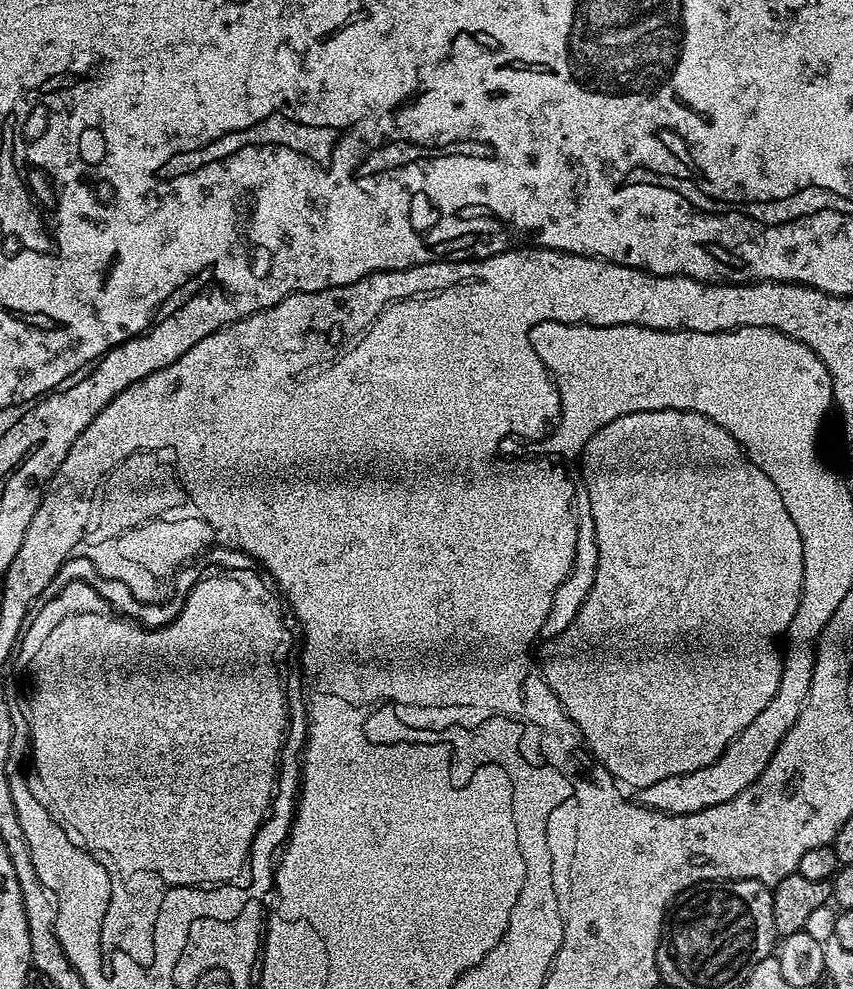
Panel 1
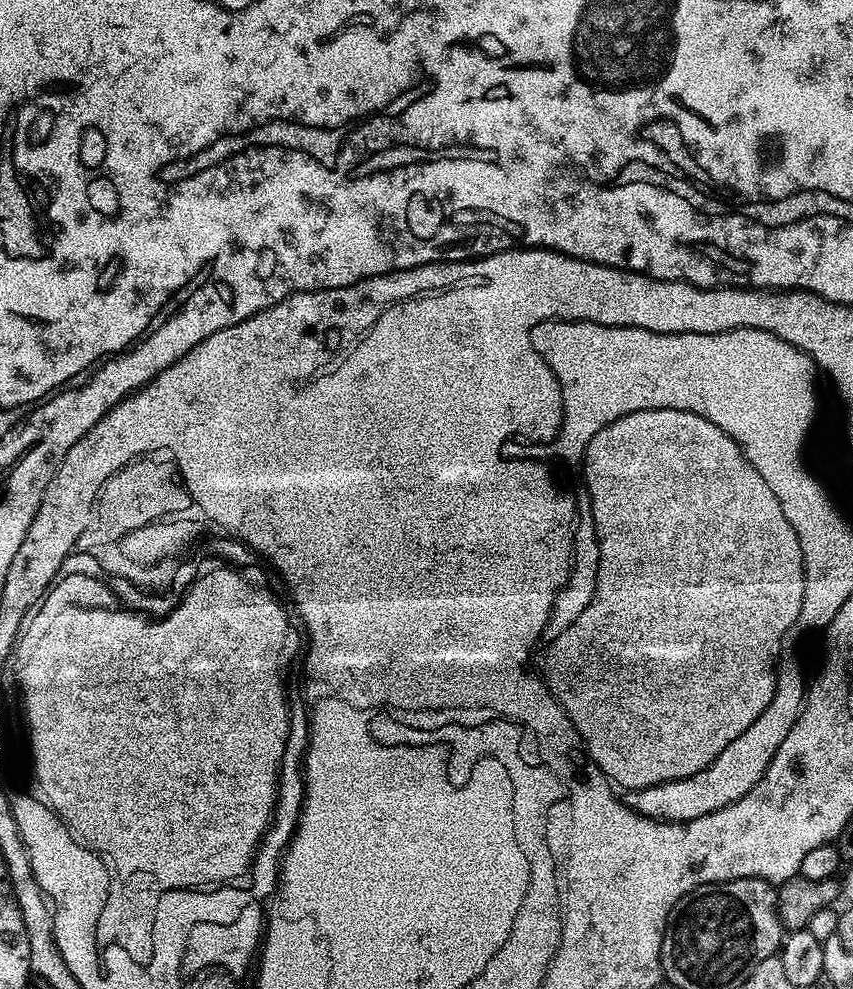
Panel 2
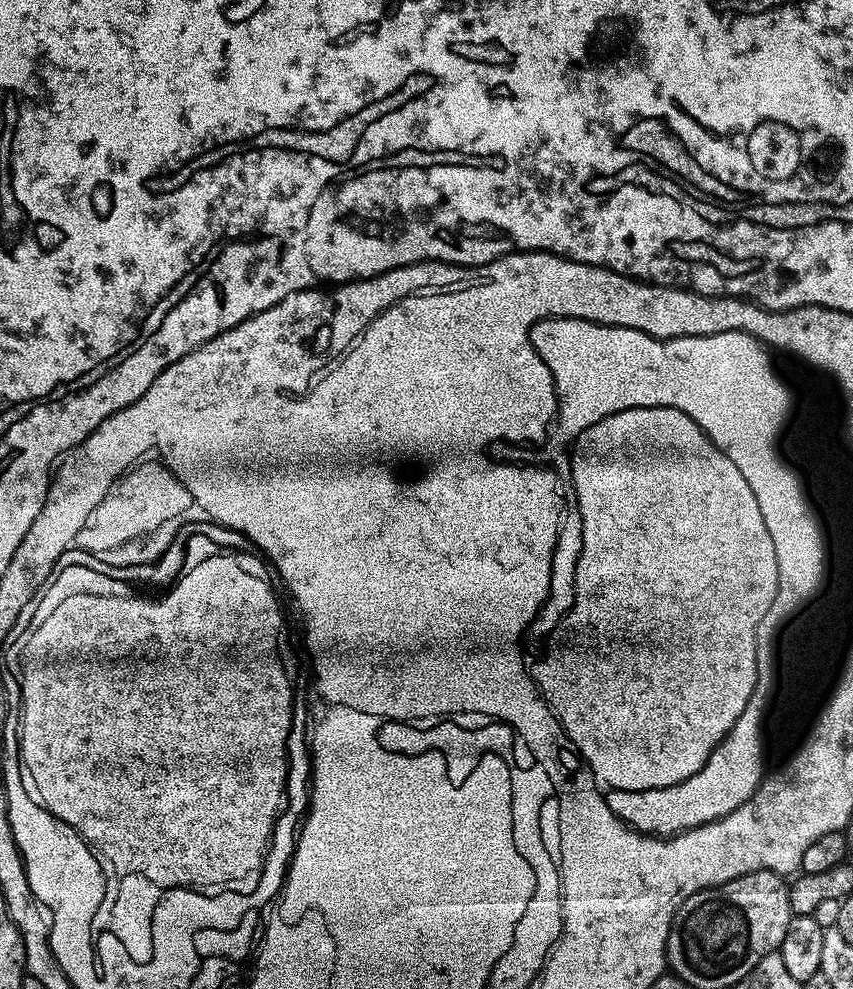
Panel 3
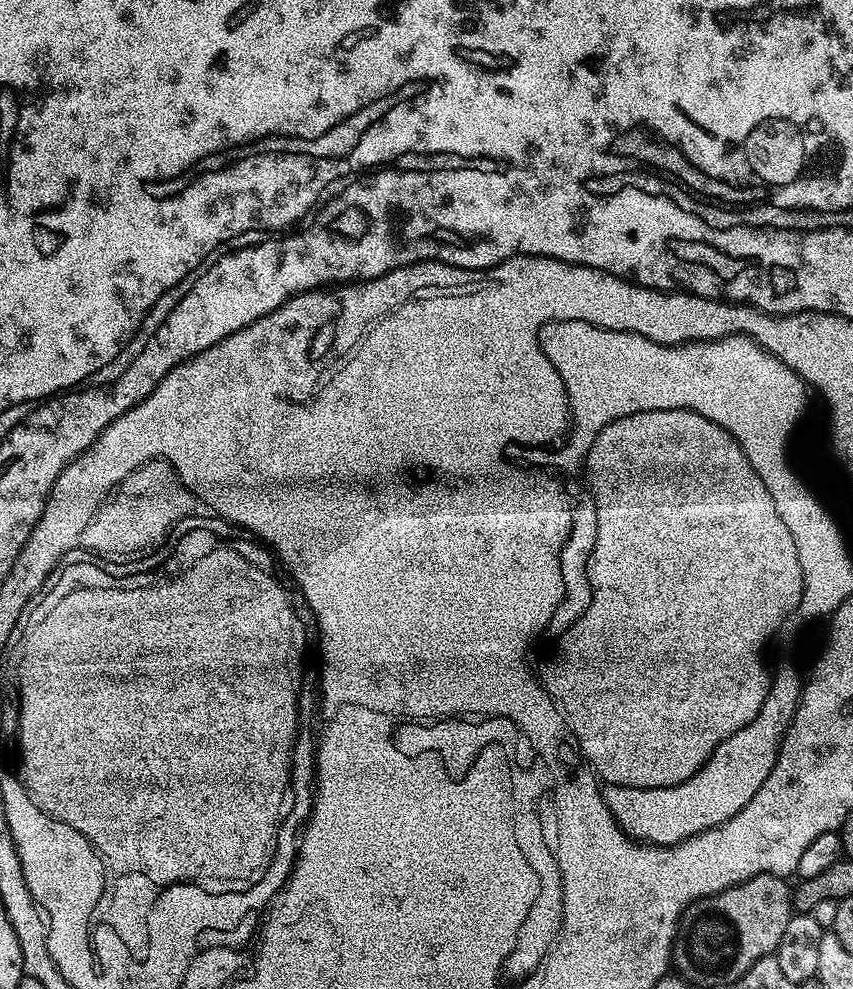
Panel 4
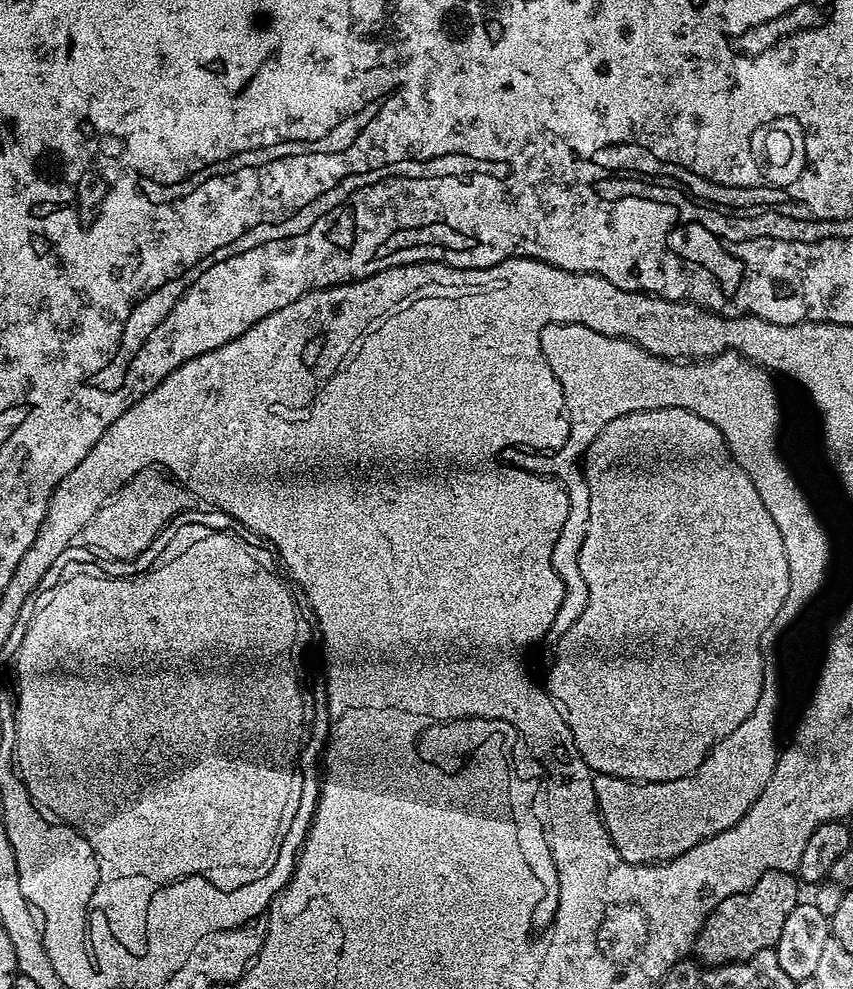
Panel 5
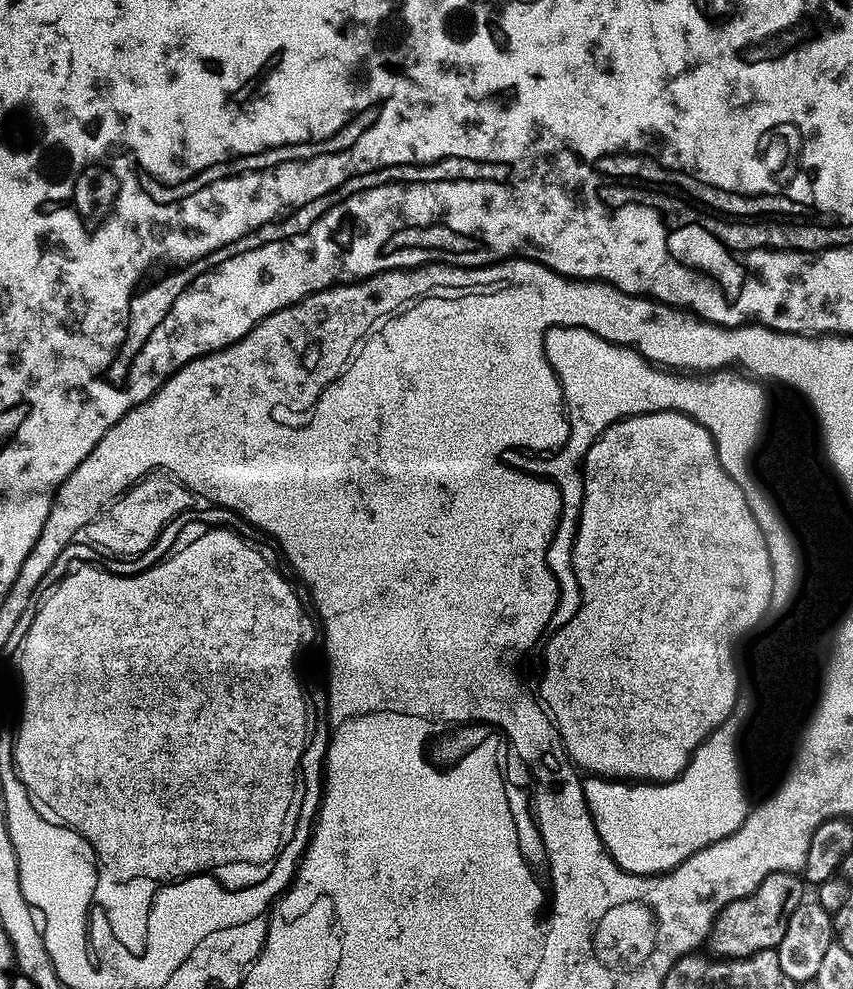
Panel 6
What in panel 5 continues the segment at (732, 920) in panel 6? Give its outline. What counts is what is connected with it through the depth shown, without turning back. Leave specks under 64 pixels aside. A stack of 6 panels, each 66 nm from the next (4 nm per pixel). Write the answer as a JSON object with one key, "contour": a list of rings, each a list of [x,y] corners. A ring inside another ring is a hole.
{"contour":[[[767,872],[746,891],[718,902],[696,935],[695,959],[704,966],[741,964],[762,950],[775,949],[786,917],[796,904],[801,903],[799,887],[801,885],[792,872]]]}

